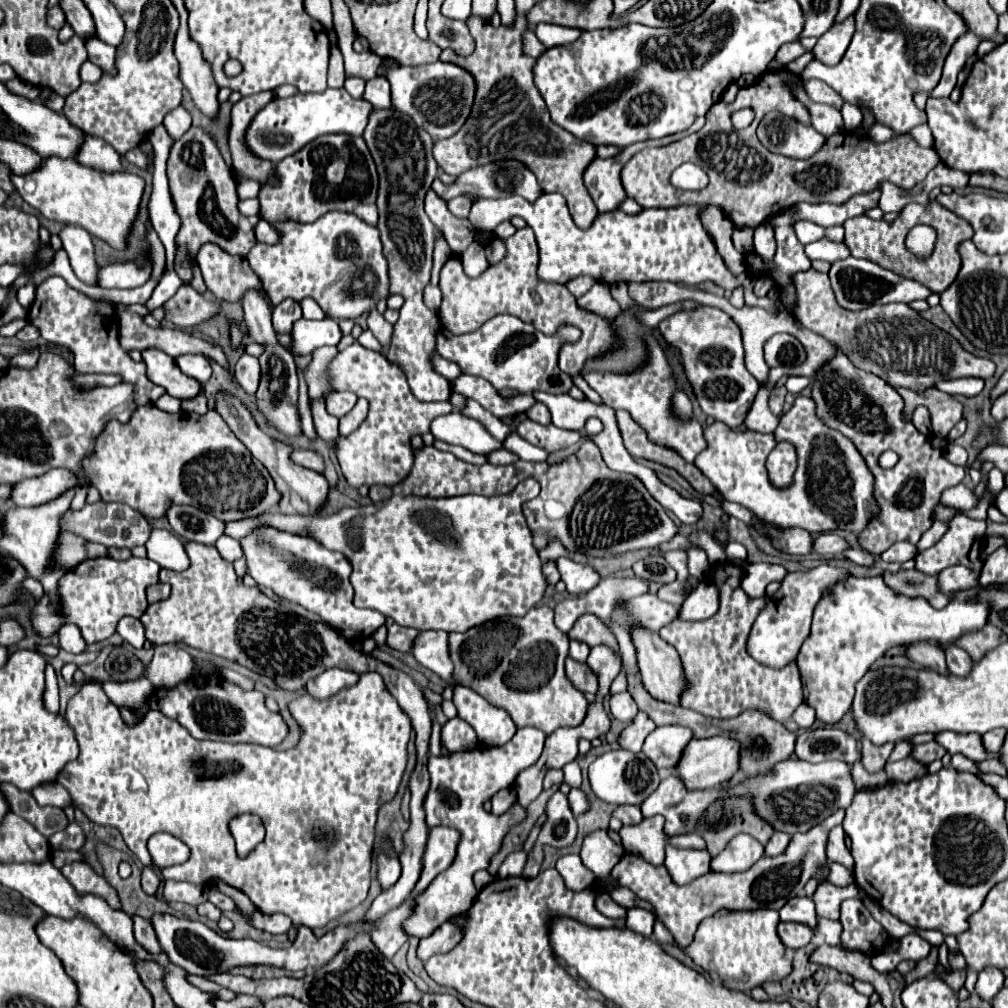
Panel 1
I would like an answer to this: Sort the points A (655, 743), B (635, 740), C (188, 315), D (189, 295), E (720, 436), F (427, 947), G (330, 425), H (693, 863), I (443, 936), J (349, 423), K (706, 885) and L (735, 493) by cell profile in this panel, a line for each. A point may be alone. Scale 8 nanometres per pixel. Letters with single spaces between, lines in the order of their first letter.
A
B
C D
E L
F I
G
H
J
K

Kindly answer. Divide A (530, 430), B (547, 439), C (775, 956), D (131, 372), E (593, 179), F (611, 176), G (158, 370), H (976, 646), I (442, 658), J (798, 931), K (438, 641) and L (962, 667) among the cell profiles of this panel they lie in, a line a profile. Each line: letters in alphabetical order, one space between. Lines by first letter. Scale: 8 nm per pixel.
A B
C
D
E F
G
H
I K
J
L

